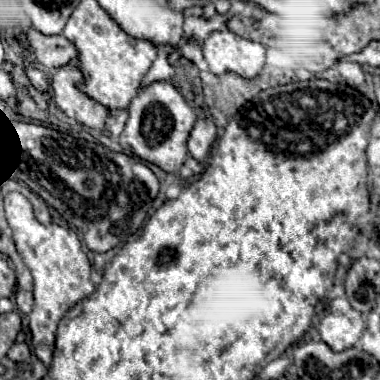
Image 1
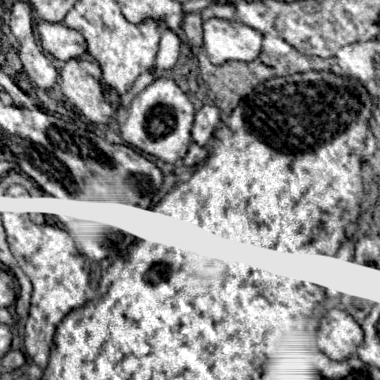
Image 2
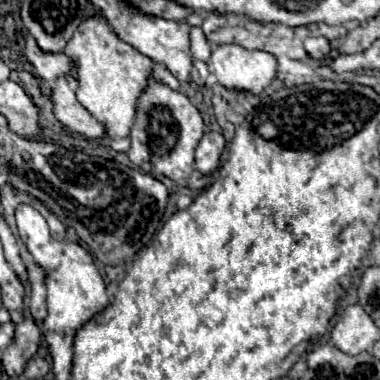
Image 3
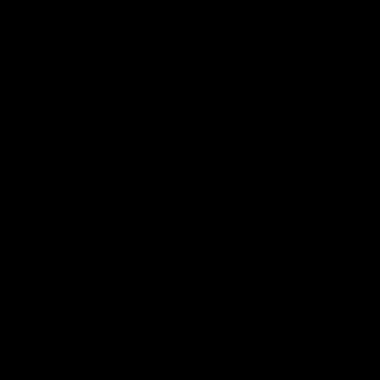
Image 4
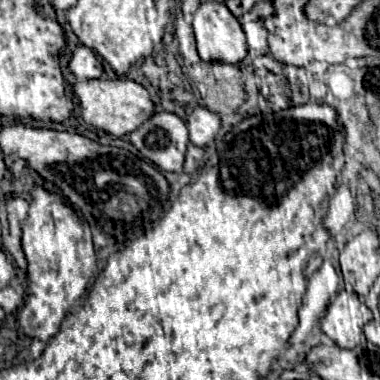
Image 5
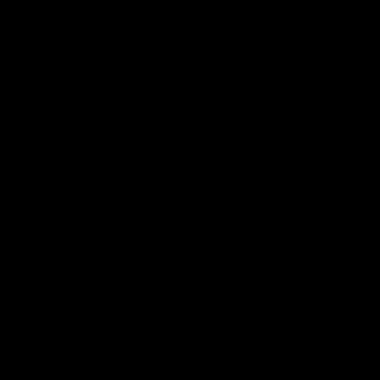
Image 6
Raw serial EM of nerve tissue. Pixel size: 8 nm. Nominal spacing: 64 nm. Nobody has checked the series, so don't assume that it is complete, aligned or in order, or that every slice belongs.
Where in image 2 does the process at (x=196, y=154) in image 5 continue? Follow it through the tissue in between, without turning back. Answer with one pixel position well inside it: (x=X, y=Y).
(x=196, y=156)

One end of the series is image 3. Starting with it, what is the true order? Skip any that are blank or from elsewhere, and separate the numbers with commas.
3, 1, 2, 5

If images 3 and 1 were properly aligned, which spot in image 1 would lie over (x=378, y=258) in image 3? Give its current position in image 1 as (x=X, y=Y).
(x=367, y=255)

